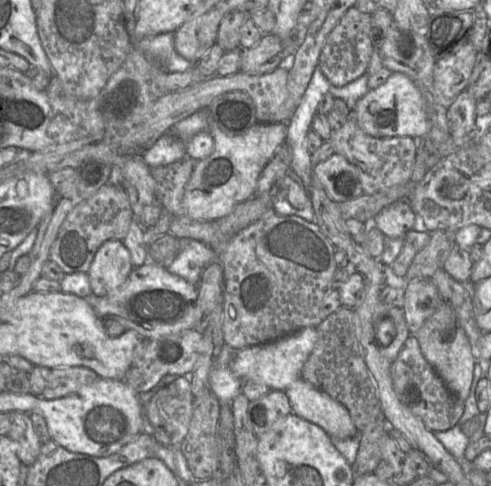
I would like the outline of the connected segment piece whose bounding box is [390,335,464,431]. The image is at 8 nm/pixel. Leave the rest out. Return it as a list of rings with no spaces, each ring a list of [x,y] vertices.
[[[409,335],[390,367],[393,387],[398,399],[431,431],[445,431],[457,424],[464,412],[464,403],[446,386],[423,356],[418,340]]]

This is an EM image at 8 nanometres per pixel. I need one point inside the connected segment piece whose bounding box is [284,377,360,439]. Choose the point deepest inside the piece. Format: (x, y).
(308, 402)

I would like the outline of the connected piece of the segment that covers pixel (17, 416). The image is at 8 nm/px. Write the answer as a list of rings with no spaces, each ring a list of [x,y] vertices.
[[[11,412],[11,421],[11,428],[7,436],[19,444],[18,457],[25,467],[29,467],[37,459],[42,442],[27,413]]]

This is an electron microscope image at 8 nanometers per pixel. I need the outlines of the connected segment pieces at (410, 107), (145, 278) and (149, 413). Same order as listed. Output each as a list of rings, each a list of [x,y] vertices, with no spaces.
[[[393,72],[381,86],[370,89],[357,103],[352,114],[358,126],[375,138],[406,136],[422,139],[430,129],[424,98],[405,74]]]
[[[145,263],[134,267],[125,283],[106,296],[96,296],[93,293],[84,297],[94,308],[96,314],[105,321],[106,318],[117,319],[126,330],[135,330],[143,339],[155,339],[202,327],[203,314],[197,306],[198,284],[192,284],[185,279],[171,274],[167,268]]]
[[[178,376],[150,398],[144,414],[159,444],[172,447],[182,442],[192,417],[192,401],[190,382],[184,376]]]

